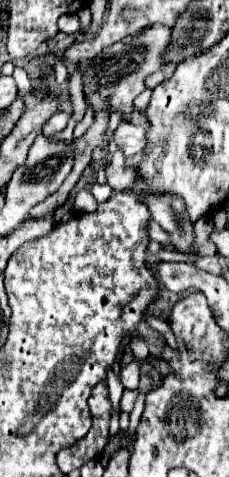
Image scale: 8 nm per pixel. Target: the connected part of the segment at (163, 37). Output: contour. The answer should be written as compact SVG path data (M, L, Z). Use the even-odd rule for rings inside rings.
M153 24L97 54L95 60L83 68L83 92L87 102L93 104L97 112L109 104L113 112L119 110L123 114L125 122L131 122L131 112L135 110L133 100L145 90L145 78L165 66L165 50L169 48L171 32L171 26Z

